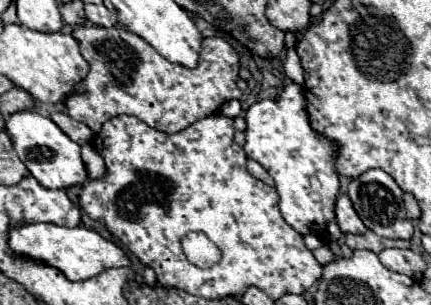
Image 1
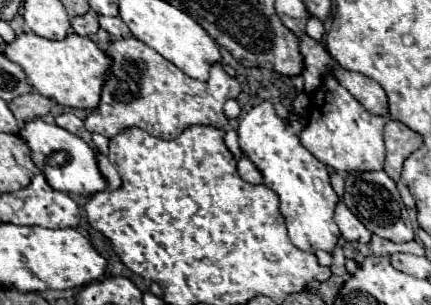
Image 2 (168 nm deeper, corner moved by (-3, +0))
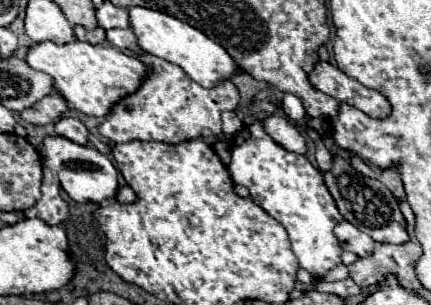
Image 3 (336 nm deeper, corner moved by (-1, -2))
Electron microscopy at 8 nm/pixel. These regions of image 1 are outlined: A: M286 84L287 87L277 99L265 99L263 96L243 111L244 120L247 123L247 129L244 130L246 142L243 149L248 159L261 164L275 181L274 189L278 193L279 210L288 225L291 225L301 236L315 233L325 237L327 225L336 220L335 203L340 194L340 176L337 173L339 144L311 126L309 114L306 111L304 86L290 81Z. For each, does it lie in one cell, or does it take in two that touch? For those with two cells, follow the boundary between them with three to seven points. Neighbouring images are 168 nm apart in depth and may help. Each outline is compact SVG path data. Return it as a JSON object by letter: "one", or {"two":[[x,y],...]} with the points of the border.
{"A":"one"}

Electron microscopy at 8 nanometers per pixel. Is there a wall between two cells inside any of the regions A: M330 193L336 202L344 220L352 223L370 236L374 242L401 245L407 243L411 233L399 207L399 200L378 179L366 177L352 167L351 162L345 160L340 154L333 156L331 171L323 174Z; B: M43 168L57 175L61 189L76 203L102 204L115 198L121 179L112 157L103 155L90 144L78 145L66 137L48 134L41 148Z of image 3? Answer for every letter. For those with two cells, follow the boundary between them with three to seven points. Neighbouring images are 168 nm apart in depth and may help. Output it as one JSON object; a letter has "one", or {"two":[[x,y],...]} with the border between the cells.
{"A":"one","B":"one"}

